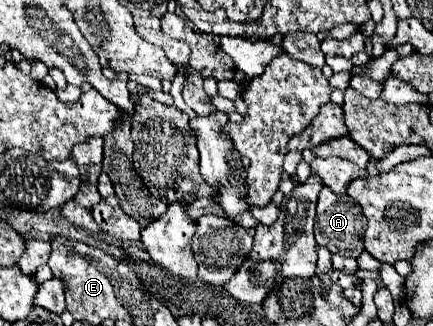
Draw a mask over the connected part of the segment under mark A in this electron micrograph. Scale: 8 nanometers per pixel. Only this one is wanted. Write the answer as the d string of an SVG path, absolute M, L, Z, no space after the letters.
M330 188L320 190L318 208L316 208L316 226L314 226L318 246L328 248L332 254L358 258L364 250L364 242L362 242L364 228L366 228L366 220L362 208L356 202L352 202L352 198L348 198L346 194L334 194L330 192Z

